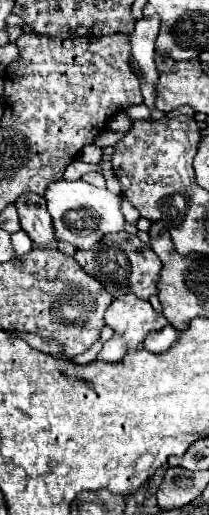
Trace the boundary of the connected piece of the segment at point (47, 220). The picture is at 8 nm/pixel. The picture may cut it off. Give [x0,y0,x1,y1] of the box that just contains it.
[16,194,58,248]

